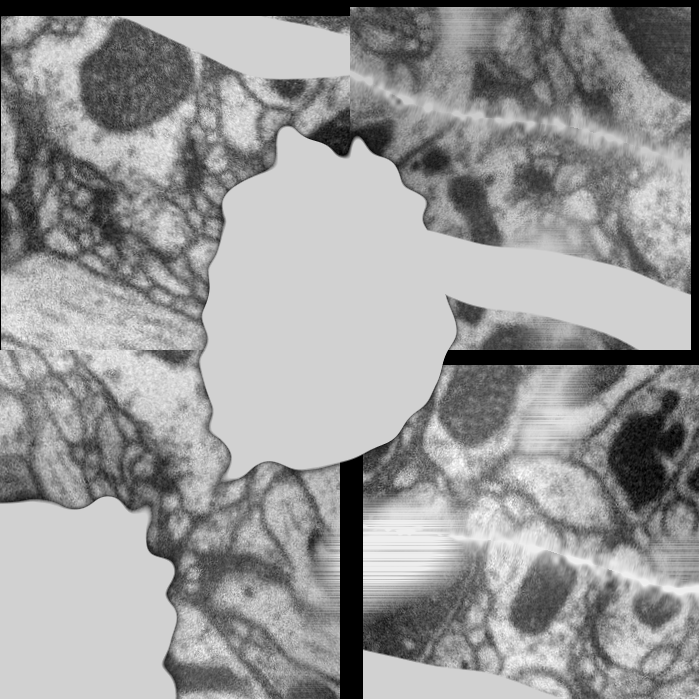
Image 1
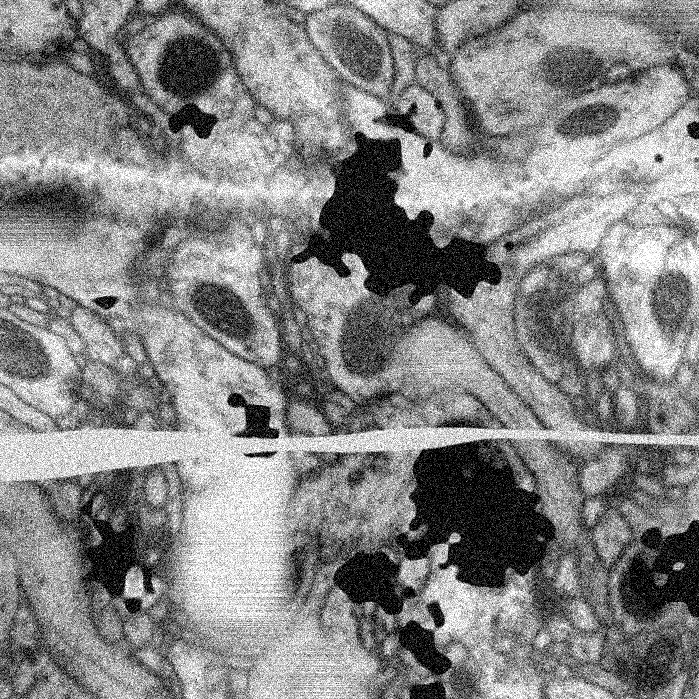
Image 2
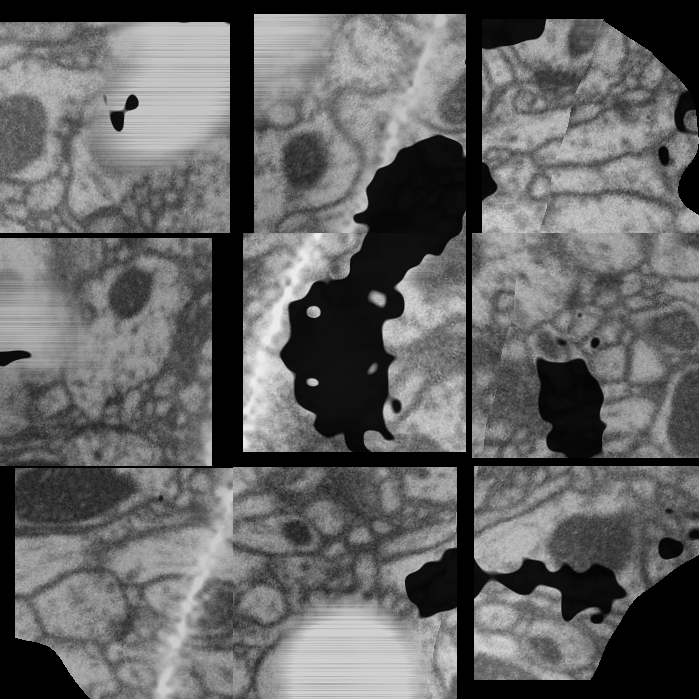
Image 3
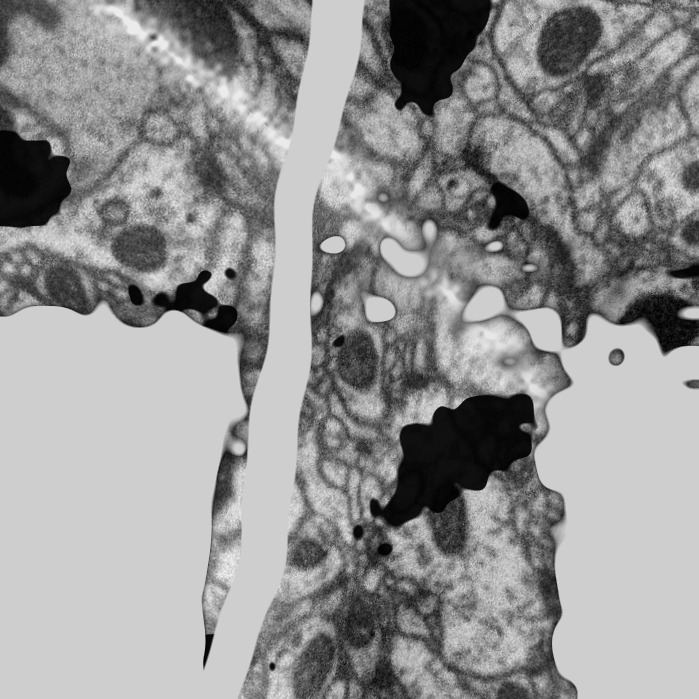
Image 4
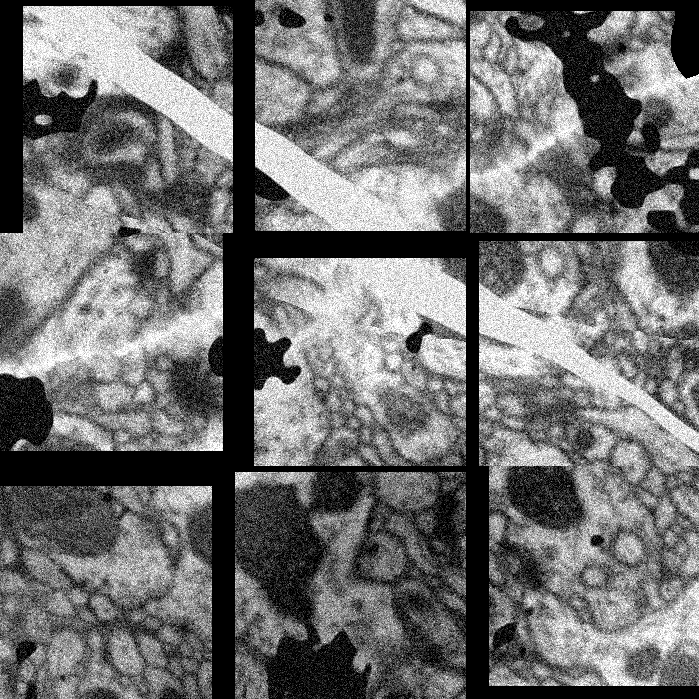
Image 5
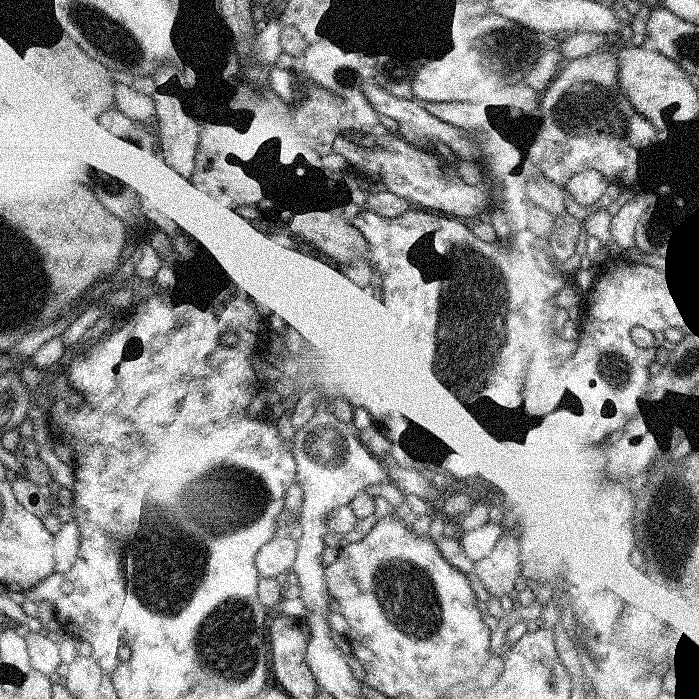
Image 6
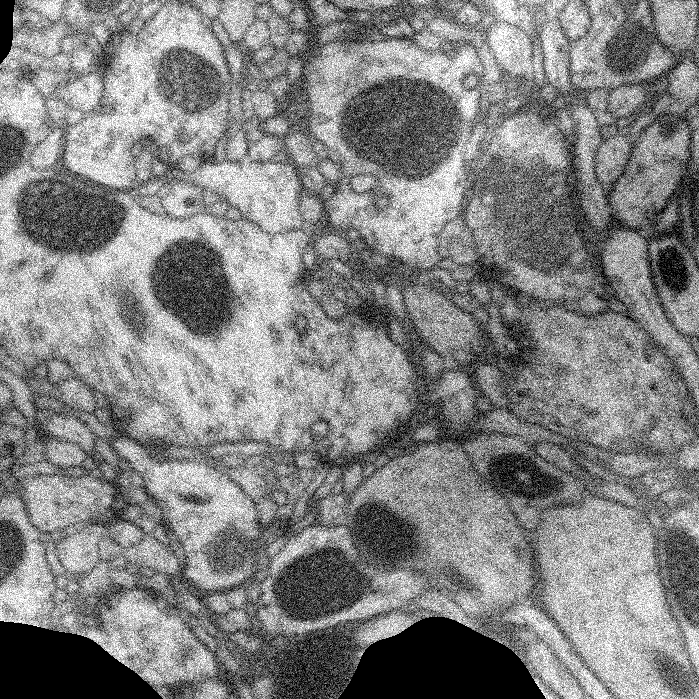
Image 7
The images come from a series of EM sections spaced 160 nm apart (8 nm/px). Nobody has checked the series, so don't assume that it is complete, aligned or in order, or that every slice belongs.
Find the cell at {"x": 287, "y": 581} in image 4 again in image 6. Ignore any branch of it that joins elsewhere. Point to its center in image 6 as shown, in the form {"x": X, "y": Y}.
{"x": 276, "y": 559}

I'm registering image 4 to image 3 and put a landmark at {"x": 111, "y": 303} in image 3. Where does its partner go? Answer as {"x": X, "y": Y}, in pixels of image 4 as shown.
{"x": 136, "y": 238}

